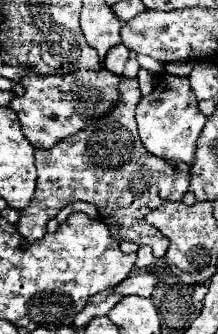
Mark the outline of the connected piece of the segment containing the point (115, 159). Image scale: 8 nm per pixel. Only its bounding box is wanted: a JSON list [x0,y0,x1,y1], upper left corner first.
[16,78,190,258]

